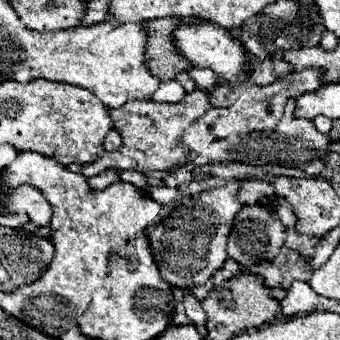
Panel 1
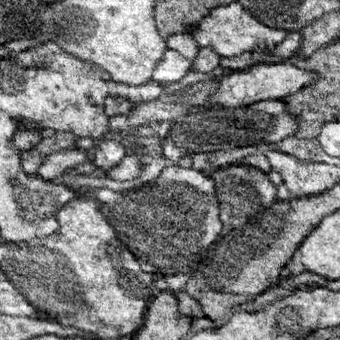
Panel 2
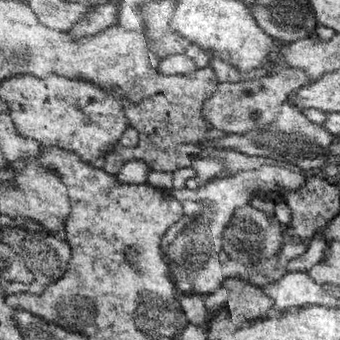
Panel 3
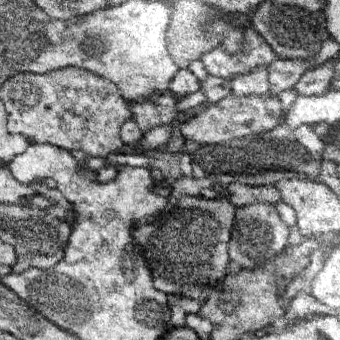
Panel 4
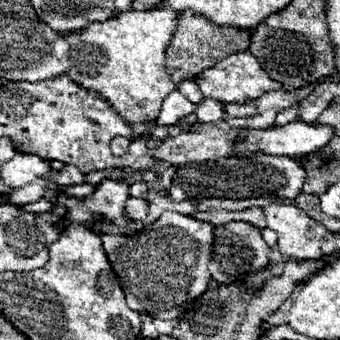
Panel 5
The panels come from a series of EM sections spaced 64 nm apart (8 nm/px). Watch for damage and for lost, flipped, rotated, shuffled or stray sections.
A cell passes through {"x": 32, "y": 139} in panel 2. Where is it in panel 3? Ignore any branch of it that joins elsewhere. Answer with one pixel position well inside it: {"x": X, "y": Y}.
{"x": 118, "y": 291}

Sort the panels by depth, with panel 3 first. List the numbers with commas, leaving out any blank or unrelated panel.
3, 1, 4, 5, 2

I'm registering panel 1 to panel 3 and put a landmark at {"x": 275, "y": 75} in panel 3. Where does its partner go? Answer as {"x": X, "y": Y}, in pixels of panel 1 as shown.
{"x": 279, "y": 81}

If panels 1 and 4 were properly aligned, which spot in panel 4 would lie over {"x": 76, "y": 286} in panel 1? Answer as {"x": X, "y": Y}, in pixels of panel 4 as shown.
{"x": 90, "y": 273}

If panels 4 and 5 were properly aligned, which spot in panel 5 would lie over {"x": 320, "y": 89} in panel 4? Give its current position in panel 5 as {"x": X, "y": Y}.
{"x": 310, "y": 118}

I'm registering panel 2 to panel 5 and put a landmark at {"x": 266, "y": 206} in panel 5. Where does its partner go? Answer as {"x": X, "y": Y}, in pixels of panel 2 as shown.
{"x": 268, "y": 151}

